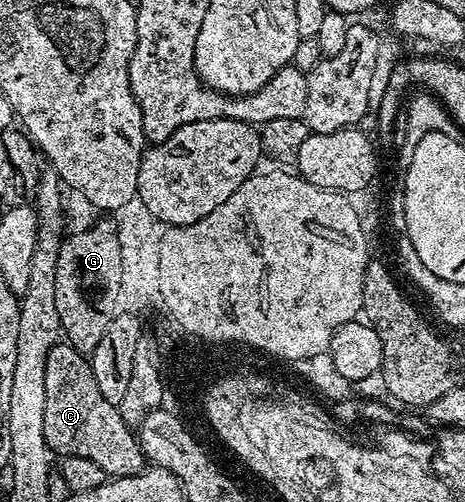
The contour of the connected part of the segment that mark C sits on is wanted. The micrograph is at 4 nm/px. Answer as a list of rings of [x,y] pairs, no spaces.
[[[57,343],[46,358],[45,441],[53,454],[90,459],[112,479],[133,477],[146,468],[133,426],[127,425],[119,408],[106,403],[98,391],[91,360],[67,343]]]

